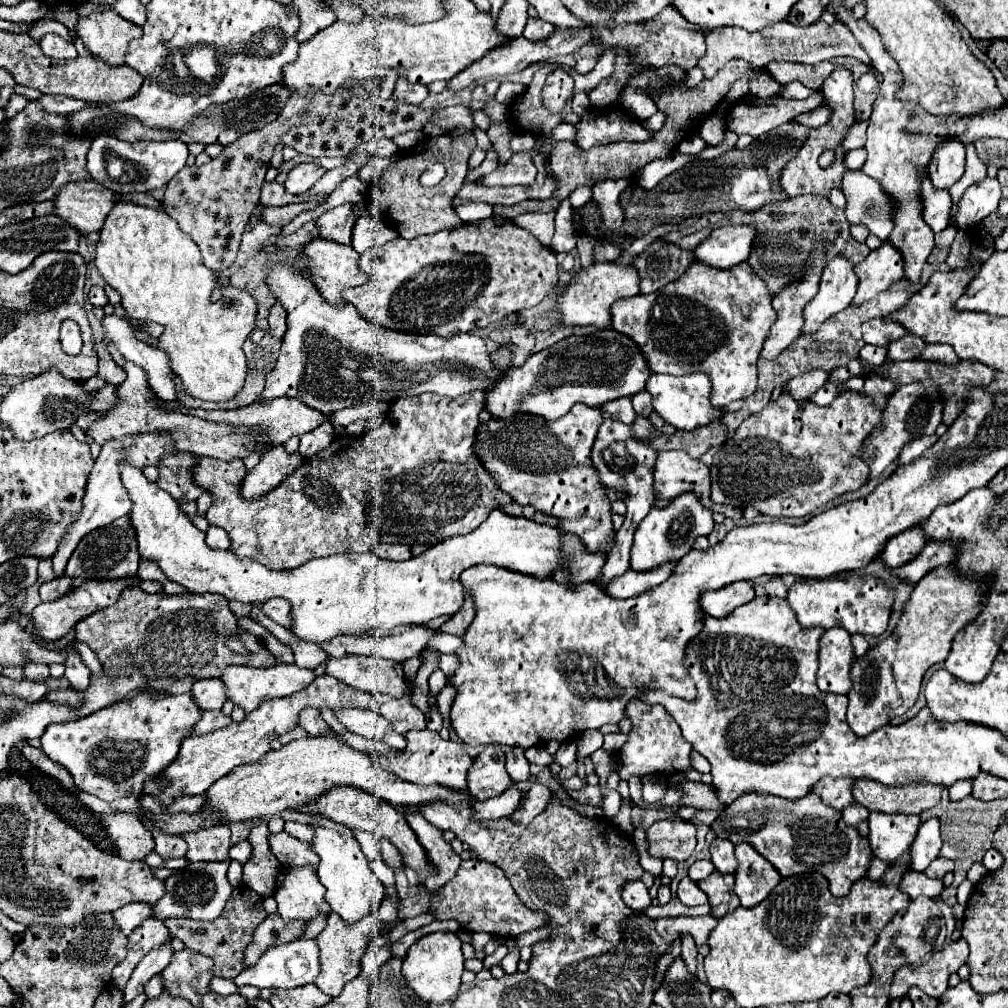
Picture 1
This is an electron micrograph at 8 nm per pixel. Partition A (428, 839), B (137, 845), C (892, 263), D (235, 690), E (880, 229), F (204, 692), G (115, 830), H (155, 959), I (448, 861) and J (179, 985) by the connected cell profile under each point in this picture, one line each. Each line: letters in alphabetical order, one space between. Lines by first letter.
A I
B G
C
D
E
F
H
J

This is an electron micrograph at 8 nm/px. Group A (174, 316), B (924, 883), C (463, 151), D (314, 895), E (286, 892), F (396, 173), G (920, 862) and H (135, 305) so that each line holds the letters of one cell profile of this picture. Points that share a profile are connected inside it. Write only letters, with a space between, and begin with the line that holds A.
A H
B
C F
D E
G

